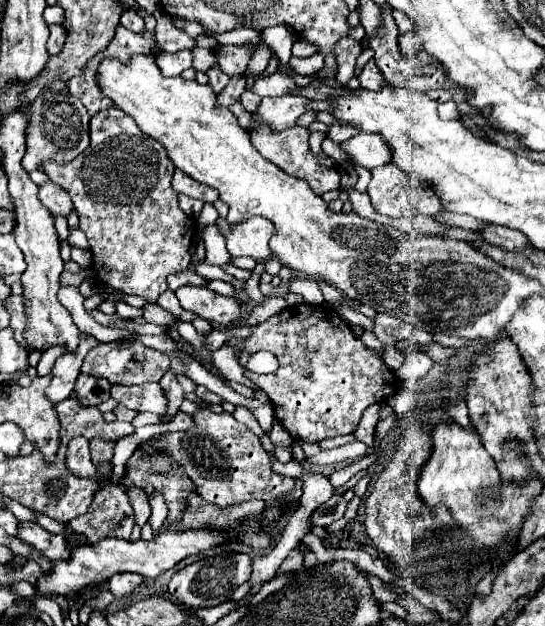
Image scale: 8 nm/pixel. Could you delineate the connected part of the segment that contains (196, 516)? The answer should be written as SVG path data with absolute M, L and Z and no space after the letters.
M191 493L185 513L181 517L181 525L185 529L209 529L209 527L219 527L219 529L229 529L233 525L239 525L241 519L245 517L257 517L265 509L263 501L245 501L241 505L231 505L229 509L217 509L217 505L209 505L207 501L201 499L201 495Z

